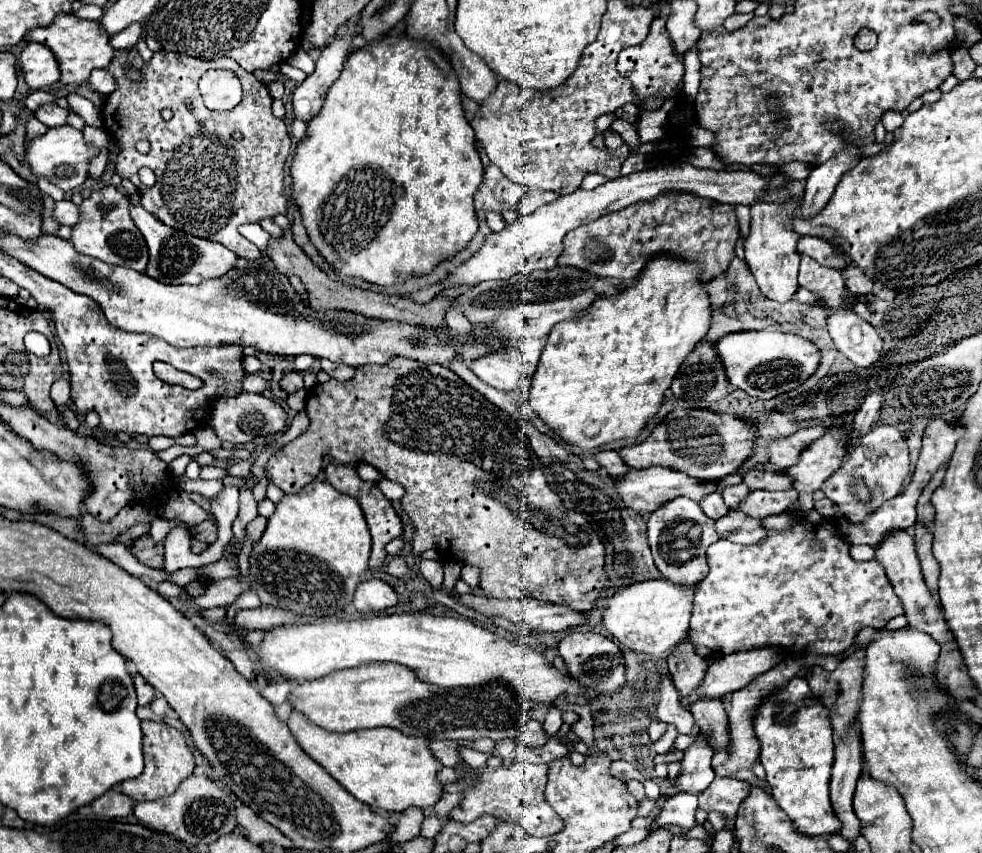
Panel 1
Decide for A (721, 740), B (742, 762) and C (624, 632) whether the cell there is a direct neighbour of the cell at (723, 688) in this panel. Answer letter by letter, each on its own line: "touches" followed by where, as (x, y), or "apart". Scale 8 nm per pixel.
A: touches (709, 698)
B: touches (756, 678)
C: apart

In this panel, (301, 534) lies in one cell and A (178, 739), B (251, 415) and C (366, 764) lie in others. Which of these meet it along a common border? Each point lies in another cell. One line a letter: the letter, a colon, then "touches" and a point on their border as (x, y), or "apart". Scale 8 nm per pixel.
A: apart
B: apart
C: apart

